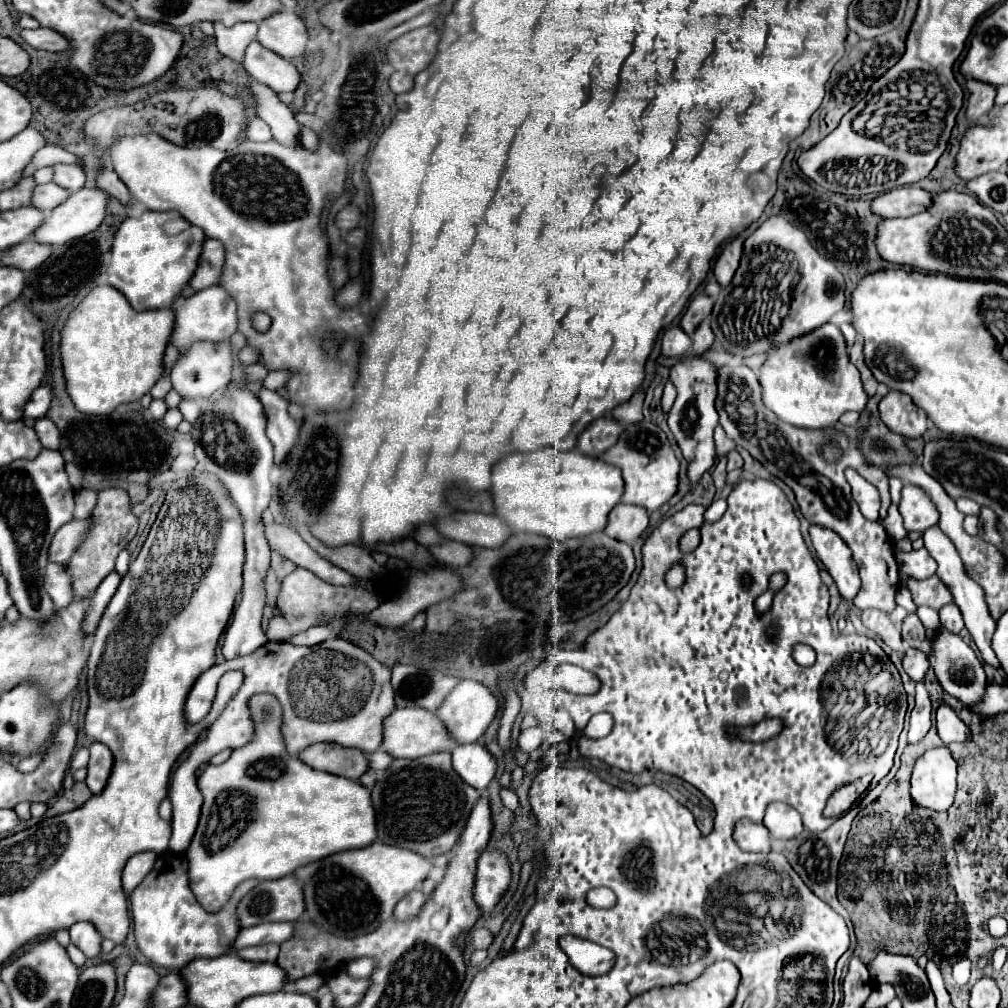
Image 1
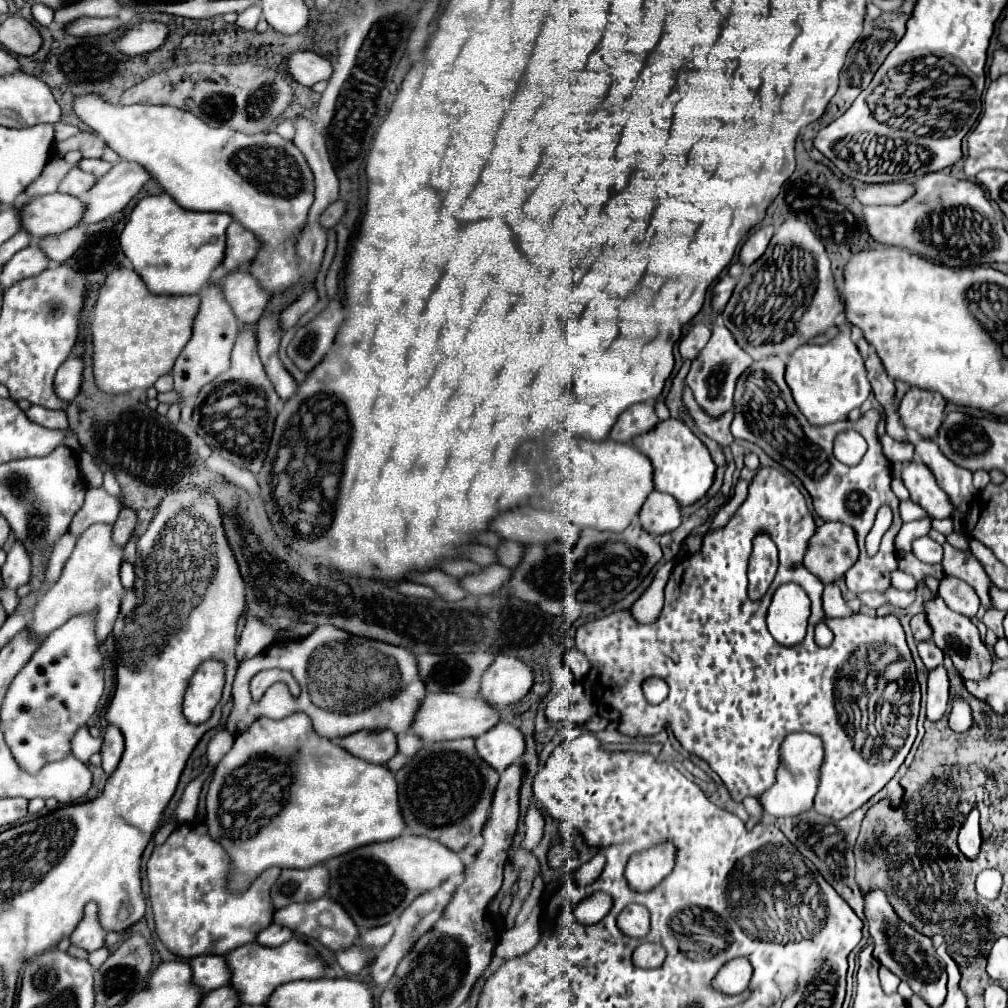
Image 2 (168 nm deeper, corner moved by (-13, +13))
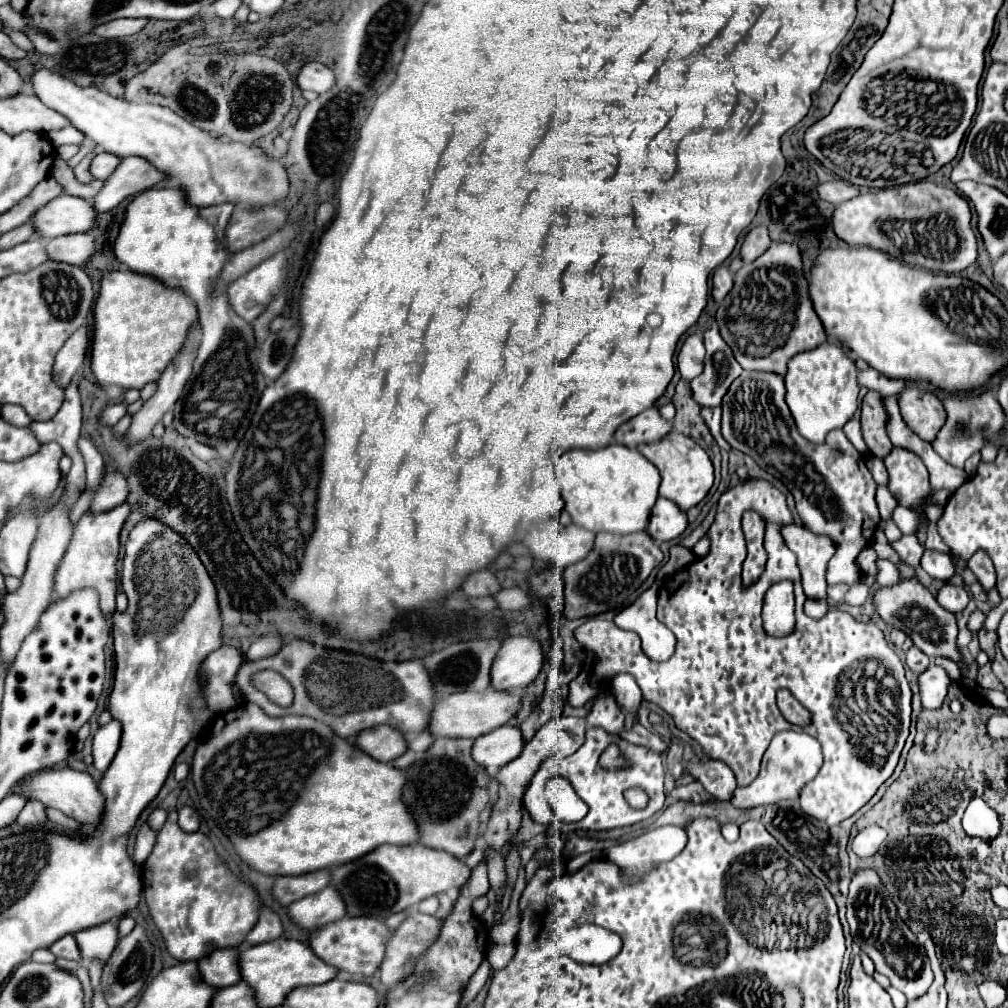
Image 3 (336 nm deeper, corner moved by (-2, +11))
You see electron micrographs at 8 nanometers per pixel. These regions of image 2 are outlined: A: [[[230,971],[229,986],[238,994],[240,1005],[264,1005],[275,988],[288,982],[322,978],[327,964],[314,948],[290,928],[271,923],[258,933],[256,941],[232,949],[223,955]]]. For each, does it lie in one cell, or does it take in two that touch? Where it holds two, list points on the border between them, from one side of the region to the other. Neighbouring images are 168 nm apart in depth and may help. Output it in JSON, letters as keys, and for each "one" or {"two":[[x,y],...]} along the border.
{"A":{"two":[[295,936],[274,946],[262,945],[255,941]]}}

